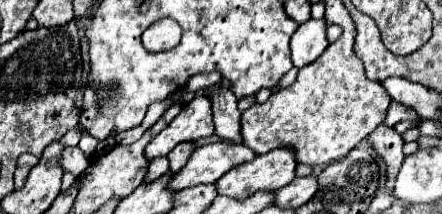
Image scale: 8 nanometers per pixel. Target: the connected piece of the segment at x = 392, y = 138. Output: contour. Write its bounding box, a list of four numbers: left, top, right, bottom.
[367,122,405,192]

